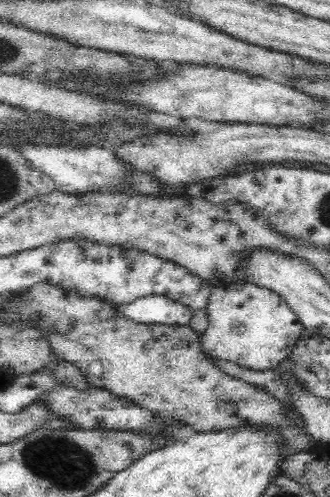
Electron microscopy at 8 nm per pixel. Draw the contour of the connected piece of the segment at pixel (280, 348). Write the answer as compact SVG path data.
M233 280L229 285L215 283L210 286L210 294L206 305L206 318L208 321L205 333L201 335L201 351L209 357L219 358L220 361L235 362L245 369L256 371L275 370L280 363L291 356L301 341L301 335L306 327L299 322L295 312L279 294L267 289L265 286L255 285L245 281Z

